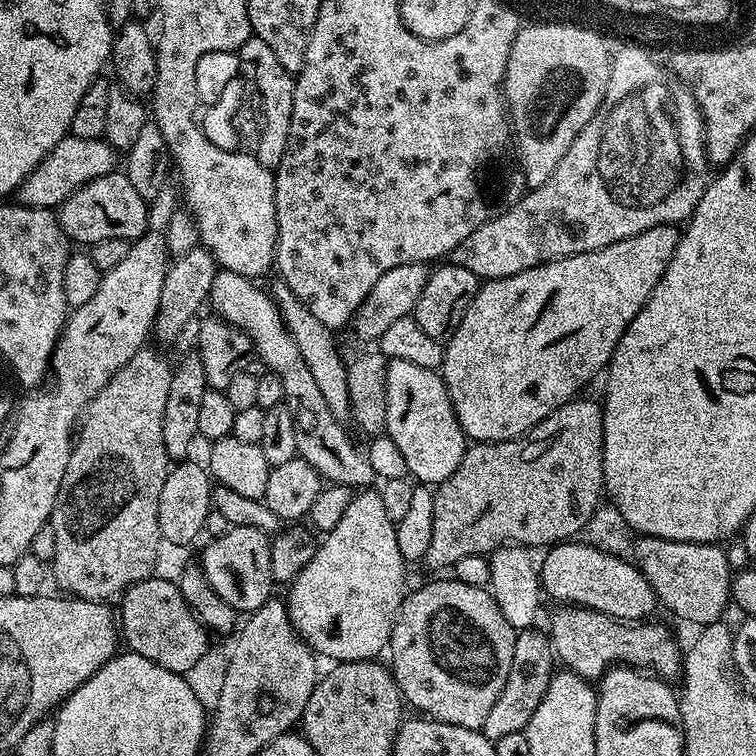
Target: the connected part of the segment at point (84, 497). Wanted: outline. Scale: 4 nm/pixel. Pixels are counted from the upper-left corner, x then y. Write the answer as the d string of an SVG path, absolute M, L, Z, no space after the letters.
M152 346L142 347L86 406L50 521L54 538L58 538L50 576L53 581L56 579L58 587L65 588L60 590L69 597L108 602L111 596L119 597L131 584L147 580L157 571L156 559L162 545L158 497L170 467L170 457L162 442L162 418L166 414L172 370L173 365L162 353L155 352Z

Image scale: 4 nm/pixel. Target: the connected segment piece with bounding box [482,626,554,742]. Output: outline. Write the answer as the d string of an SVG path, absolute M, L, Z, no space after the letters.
M533 626L517 631L514 642L514 662L510 662L510 674L506 678L506 686L502 686L502 694L490 714L486 714L486 722L482 729L486 738L495 742L505 734L525 731L534 718L534 710L538 710L538 702L546 694L546 686L550 686L554 671L554 653L552 641L547 635Z

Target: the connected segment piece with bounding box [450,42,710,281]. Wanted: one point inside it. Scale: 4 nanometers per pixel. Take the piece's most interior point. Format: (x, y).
(640, 162)

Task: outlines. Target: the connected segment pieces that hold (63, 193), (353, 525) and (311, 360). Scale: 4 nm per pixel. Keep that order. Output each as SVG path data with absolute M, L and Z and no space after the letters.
M71 134L66 135L62 138L62 142L58 142L58 146L54 146L52 153L22 181L18 189L19 203L26 208L56 210L84 184L117 171L116 159L118 159L116 149L103 138L83 140Z
M360 490L353 495L350 506L346 506L346 514L342 514L342 518L338 522L338 526L334 526L334 530L330 530L319 541L314 558L310 558L310 562L306 562L306 566L297 574L296 579L292 581L287 589L286 602L289 606L289 616L295 630L300 637L306 641L308 647L321 657L329 656L329 661L343 662L345 660L376 660L379 652L389 647L392 639L392 623L396 621L396 614L400 611L400 605L404 603L406 595L406 587L404 588L404 568L406 561L402 558L402 550L398 550L398 538L396 537L396 525L394 516L388 513L388 508L384 505L384 500L376 492L368 492L372 490Z
M276 282L276 285L270 288L270 295L276 301L278 310L284 319L284 325L290 336L294 338L294 342L310 370L310 375L318 385L318 390L322 390L322 398L326 398L326 406L333 418L341 422L347 421L352 416L348 364L340 357L340 348L332 338L333 329L322 326L322 322L318 322L318 317L310 314L310 310L306 310L306 306L296 297L294 290L290 290L290 286L286 286L283 282Z

